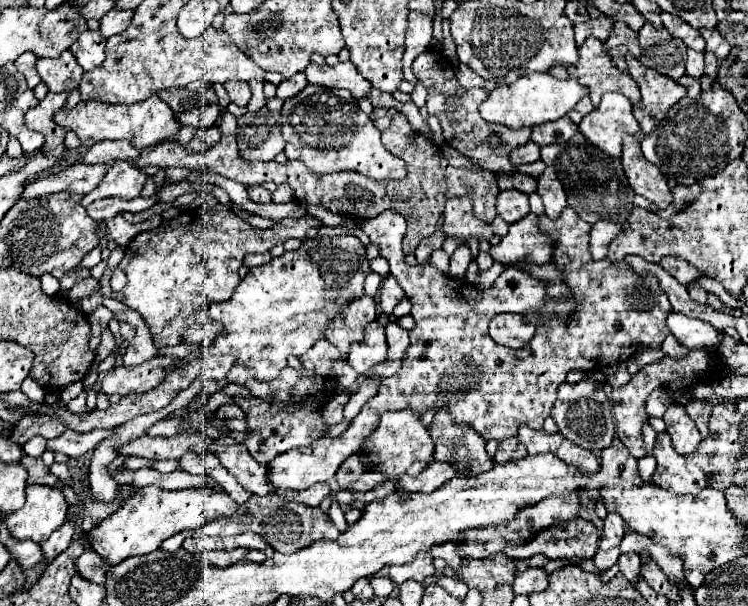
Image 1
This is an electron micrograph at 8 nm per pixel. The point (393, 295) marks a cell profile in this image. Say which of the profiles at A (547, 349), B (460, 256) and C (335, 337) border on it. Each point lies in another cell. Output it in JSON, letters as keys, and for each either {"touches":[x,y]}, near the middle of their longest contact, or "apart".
{"A":{"touches":[398,284]},"B":"apart","C":{"touches":[377,304]}}

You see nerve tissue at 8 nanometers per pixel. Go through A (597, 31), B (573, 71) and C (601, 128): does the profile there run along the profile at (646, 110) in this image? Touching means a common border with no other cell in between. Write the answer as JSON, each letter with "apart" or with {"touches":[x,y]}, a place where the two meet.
{"A":"apart","B":{"touches":[637,87]},"C":{"touches":[636,119]}}

